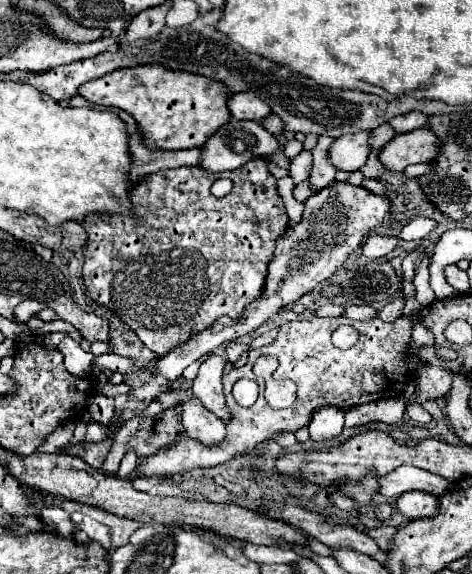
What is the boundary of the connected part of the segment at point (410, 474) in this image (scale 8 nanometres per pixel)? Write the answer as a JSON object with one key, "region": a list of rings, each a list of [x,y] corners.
{"region":[[[402,465],[392,473],[378,477],[378,493],[386,499],[400,497],[406,491],[428,491],[432,495],[444,495],[446,489],[442,487],[442,477],[424,469],[416,469],[412,465]]]}

